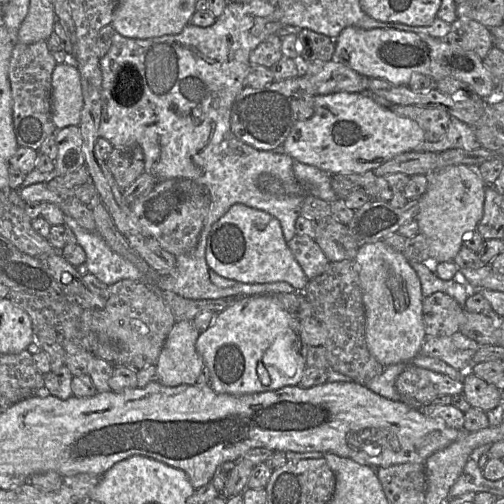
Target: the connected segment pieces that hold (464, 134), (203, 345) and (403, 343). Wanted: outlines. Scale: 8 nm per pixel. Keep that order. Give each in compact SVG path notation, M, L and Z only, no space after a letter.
M450 116L445 136L437 142L424 141L415 151L441 153L448 149L475 150L481 145L477 141L474 128L454 116Z
M270 294L241 296L234 304L219 312L211 326L201 332L196 341L196 350L210 372L211 387L216 393L230 395L274 391L300 384L306 368L308 347L301 336L300 320Z
M383 240L359 247L355 262L358 265L360 288L366 317L366 344L369 352L382 365L408 363L420 353L426 339L423 321L423 297L418 275L402 252L393 250Z

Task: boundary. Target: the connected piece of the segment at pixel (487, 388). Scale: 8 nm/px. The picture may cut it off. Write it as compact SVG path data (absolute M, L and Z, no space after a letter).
M470 370L463 374L462 381L463 395L472 408L487 412L502 402L502 391L477 377Z

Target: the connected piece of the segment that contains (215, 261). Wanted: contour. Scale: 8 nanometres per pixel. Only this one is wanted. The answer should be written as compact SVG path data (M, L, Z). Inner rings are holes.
M236 203L216 221L206 245L206 262L218 275L239 283L287 282L304 291L309 279L285 241L277 218L259 209Z

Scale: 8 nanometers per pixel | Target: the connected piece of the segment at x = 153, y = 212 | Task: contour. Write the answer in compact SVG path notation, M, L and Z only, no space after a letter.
M187 178L159 181L153 189L129 204L144 235L155 238L160 246L175 257L193 250L198 241L211 203L205 185Z

